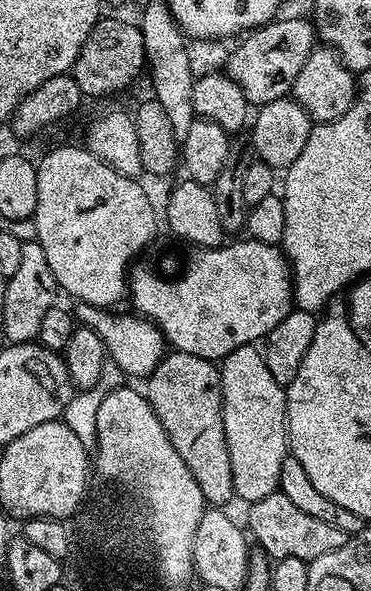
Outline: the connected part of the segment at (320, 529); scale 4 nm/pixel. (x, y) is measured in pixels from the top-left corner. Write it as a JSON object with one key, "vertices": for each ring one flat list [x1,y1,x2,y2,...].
{"vertices":[[279,492,262,496,262,500,251,503,247,510,247,533,251,541,255,545,257,542,260,545,257,547,272,560,298,557,310,563,318,560,318,556,326,556,326,552,334,552,334,548,342,548,342,544,346,544,350,537,346,532,342,532,342,528,334,528,334,524,326,524,322,520,317,520,315,516,309,516,307,512,301,512,291,500,286,500,286,496]]}

